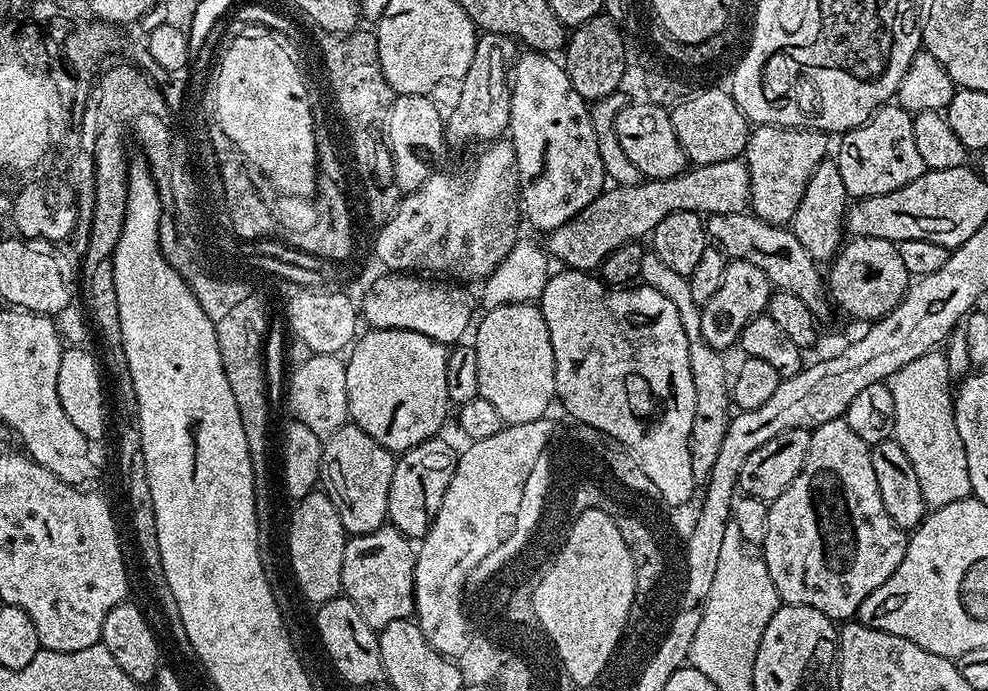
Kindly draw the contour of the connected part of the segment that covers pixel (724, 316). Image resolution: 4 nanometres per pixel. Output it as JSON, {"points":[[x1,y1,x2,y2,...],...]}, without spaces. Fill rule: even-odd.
{"points":[[728,260,724,266,722,282,718,290,700,308,700,335,702,339,717,350,725,350,737,343,740,332,750,321,765,311,768,299,774,293,774,285,770,278,754,262]]}

